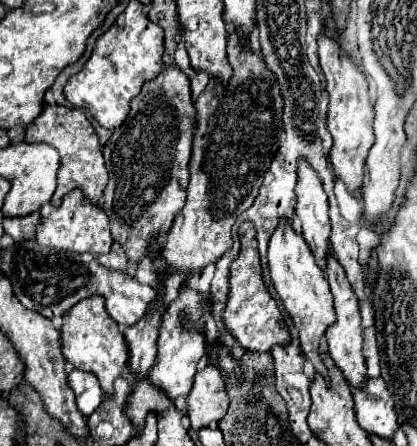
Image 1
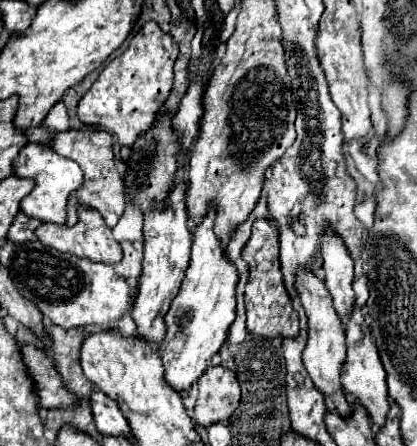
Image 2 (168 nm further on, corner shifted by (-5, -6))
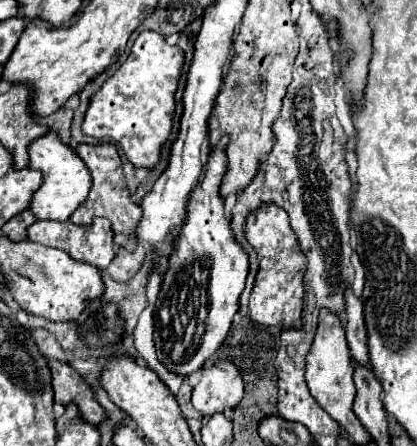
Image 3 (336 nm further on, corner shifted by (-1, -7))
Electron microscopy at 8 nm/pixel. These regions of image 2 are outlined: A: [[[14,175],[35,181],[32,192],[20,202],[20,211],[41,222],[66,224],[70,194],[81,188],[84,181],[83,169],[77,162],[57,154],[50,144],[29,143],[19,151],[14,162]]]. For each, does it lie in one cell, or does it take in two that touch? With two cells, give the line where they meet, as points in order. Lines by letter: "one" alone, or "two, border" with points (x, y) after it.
A: one

